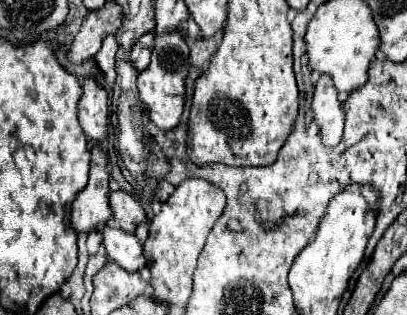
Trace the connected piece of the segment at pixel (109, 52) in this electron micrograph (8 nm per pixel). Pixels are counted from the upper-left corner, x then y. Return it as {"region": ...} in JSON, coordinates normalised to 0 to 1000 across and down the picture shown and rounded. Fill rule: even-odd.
{"region":[[[270,108],[270,114],[256,121],[251,152],[246,152],[246,165],[236,171],[236,203],[241,203],[241,216],[251,222],[260,267],[280,267],[280,248],[285,248],[285,222],[280,222],[285,165],[290,165],[290,140],[285,140],[280,114]]]}

